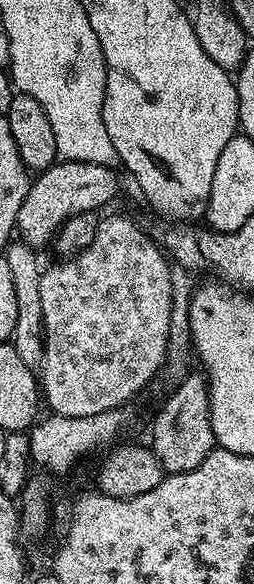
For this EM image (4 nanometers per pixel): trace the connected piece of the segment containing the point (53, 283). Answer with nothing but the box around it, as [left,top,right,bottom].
[40,216,172,416]

